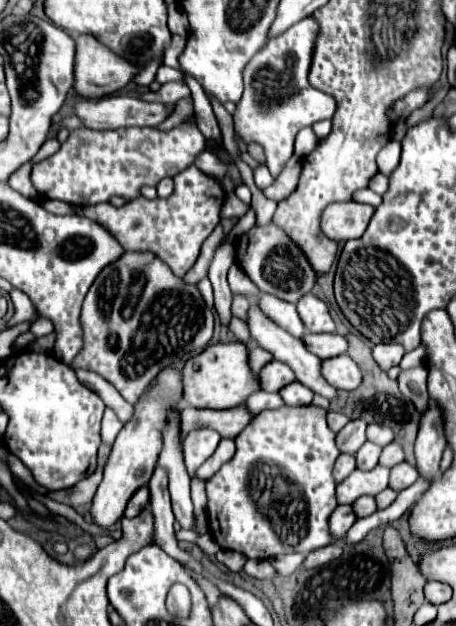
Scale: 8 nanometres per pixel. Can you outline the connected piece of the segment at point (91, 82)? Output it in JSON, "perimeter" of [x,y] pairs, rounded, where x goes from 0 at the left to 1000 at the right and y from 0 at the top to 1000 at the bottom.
{"perimeter":[[[171,56],[167,59],[167,81],[171,81],[171,101],[162,107],[162,142],[180,152],[180,155],[228,155],[241,152],[259,142],[268,142],[272,136],[281,136],[303,117],[307,107],[285,101],[281,94],[254,88],[250,81],[241,81],[232,72],[224,72],[206,56]]]}

